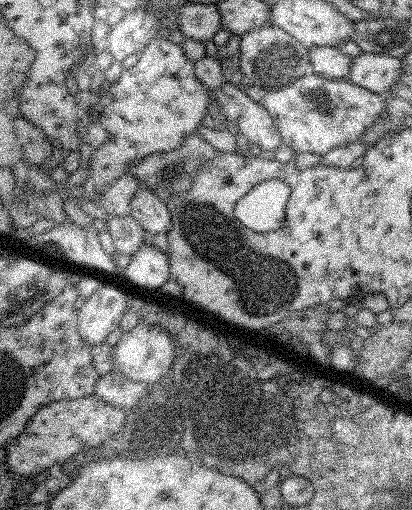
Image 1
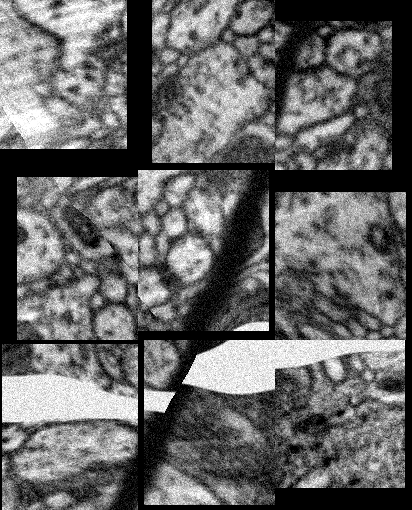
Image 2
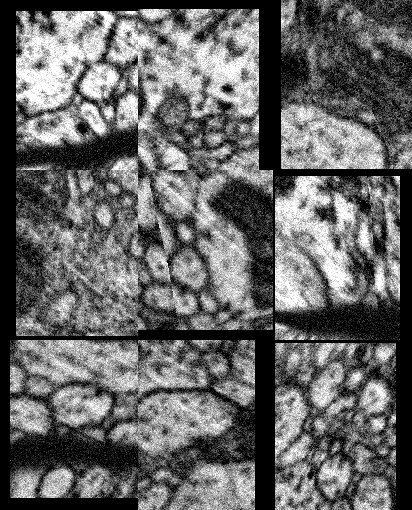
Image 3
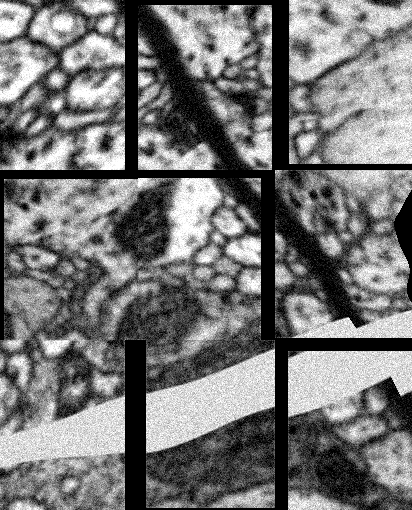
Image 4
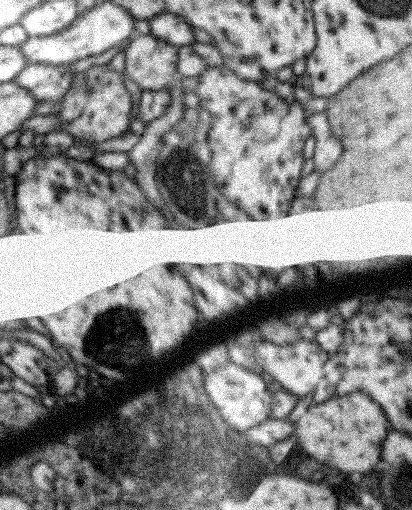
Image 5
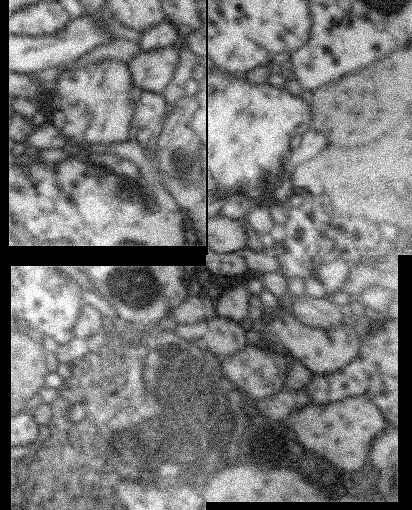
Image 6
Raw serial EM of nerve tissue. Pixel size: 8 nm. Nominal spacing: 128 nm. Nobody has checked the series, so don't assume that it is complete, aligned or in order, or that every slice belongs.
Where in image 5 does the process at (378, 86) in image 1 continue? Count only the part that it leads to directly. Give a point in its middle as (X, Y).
(0, 64)

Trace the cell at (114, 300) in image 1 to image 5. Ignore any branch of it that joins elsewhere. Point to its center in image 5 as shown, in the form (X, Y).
(300, 369)

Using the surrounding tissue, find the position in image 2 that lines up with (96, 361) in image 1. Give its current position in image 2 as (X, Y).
(101, 361)

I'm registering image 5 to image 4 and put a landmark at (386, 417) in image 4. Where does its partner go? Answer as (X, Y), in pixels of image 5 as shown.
(295, 416)

